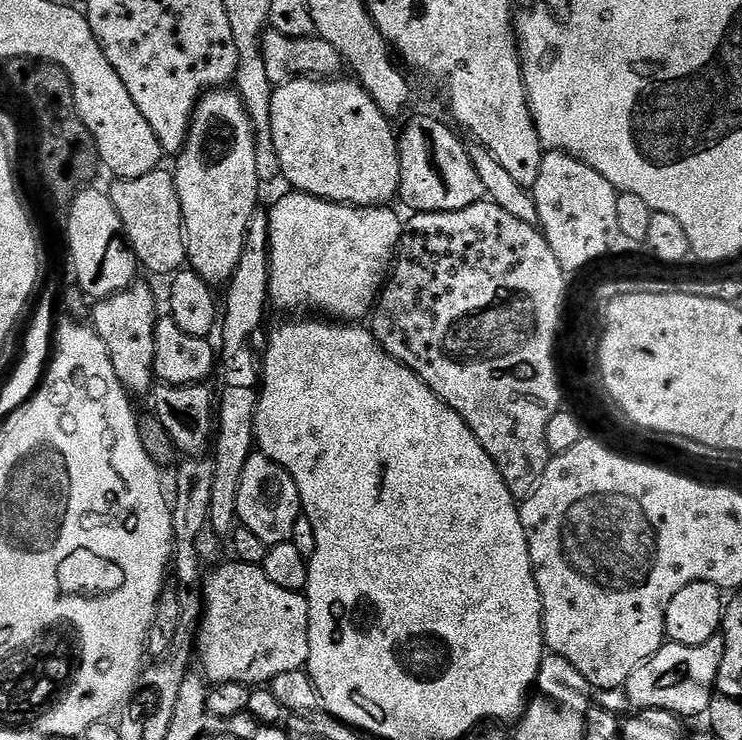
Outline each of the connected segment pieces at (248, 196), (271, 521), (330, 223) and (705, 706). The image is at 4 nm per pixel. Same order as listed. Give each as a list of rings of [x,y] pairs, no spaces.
[[[231,87],[214,88],[204,93],[192,112],[188,137],[184,149],[175,157],[176,189],[182,202],[184,241],[188,247],[187,267],[196,272],[206,283],[213,286],[227,285],[234,270],[238,270],[238,258],[242,258],[242,246],[246,242],[246,230],[257,212],[262,185],[254,159],[254,126],[250,114],[239,93]]]
[[[253,451],[252,457],[242,469],[242,482],[238,482],[237,521],[243,527],[254,530],[254,534],[258,534],[264,544],[271,546],[291,541],[294,522],[298,522],[301,514],[298,486],[292,475],[263,452]]]
[[[288,190],[288,193],[277,202],[268,212],[270,226],[270,290],[268,298],[273,309],[281,308],[284,314],[300,314],[303,308],[309,308],[309,313],[323,314],[336,322],[360,322],[376,307],[376,301],[390,275],[390,269],[396,259],[396,249],[400,246],[400,236],[404,233],[402,216],[388,206],[373,206],[370,208],[356,208],[352,204],[336,204],[333,200],[324,200],[321,196],[311,196],[305,192]]]
[[[720,634],[710,638],[710,642],[702,642],[702,646],[665,642],[645,664],[630,674],[626,691],[632,708],[661,708],[681,718],[700,716],[703,712],[705,715],[712,707],[723,653],[724,638]]]

